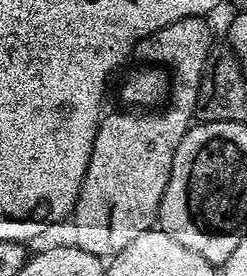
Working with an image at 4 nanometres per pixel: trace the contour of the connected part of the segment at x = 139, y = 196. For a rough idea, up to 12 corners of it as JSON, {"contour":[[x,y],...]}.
{"contour":[[202,16],[136,44],[162,110],[108,111],[69,217],[116,256],[152,231],[213,47]]}

